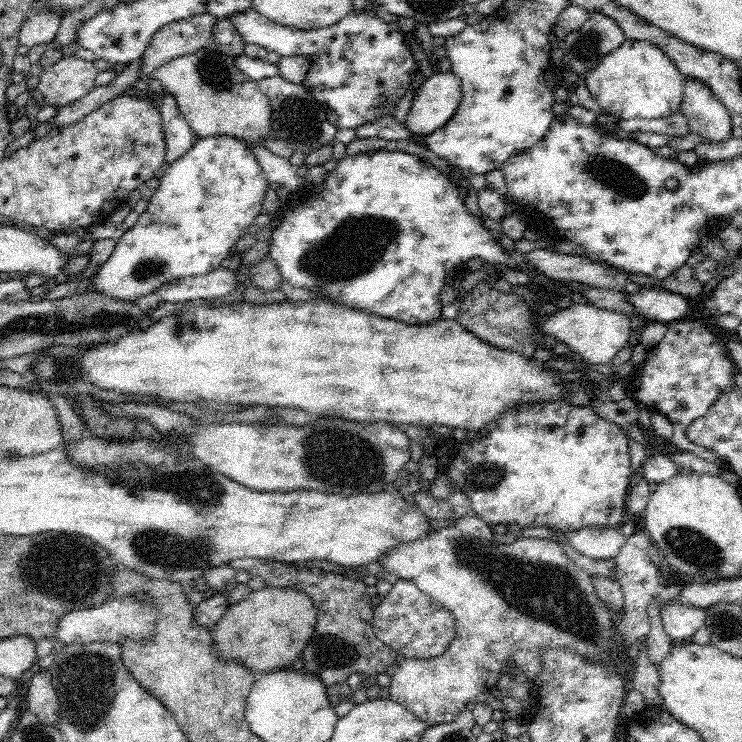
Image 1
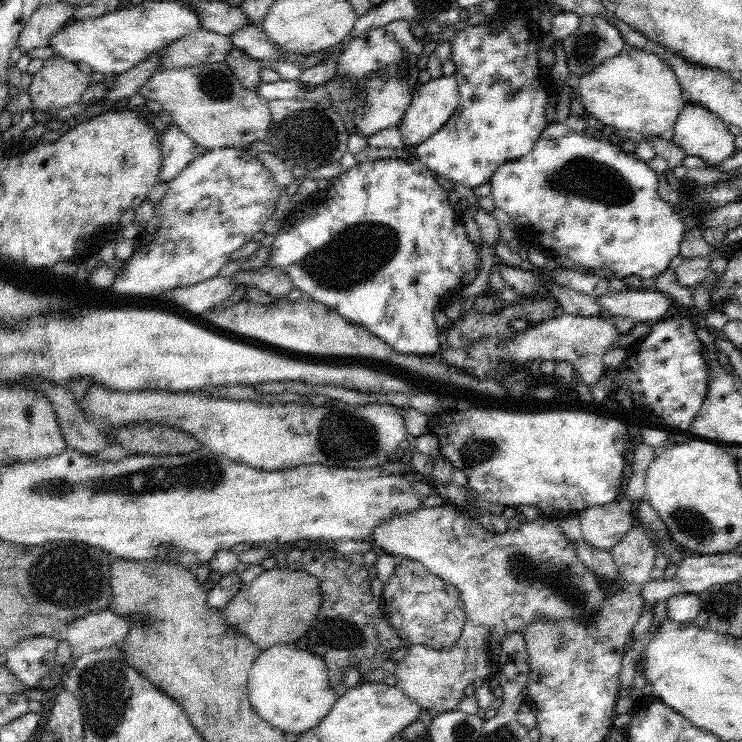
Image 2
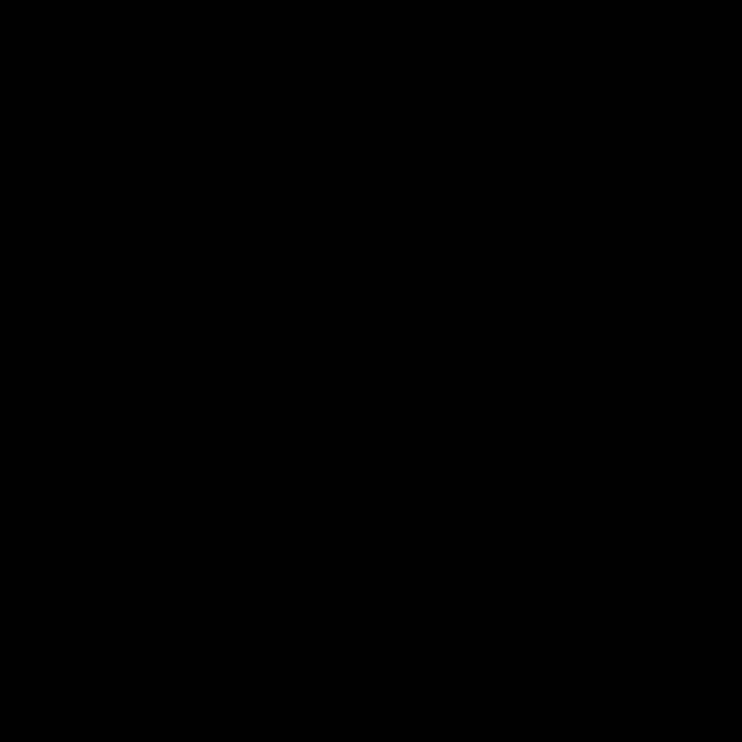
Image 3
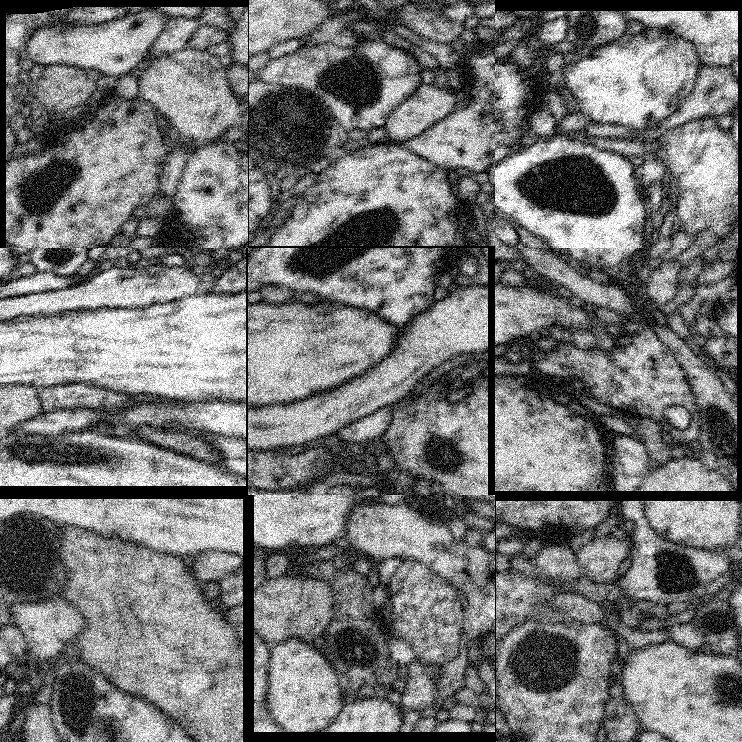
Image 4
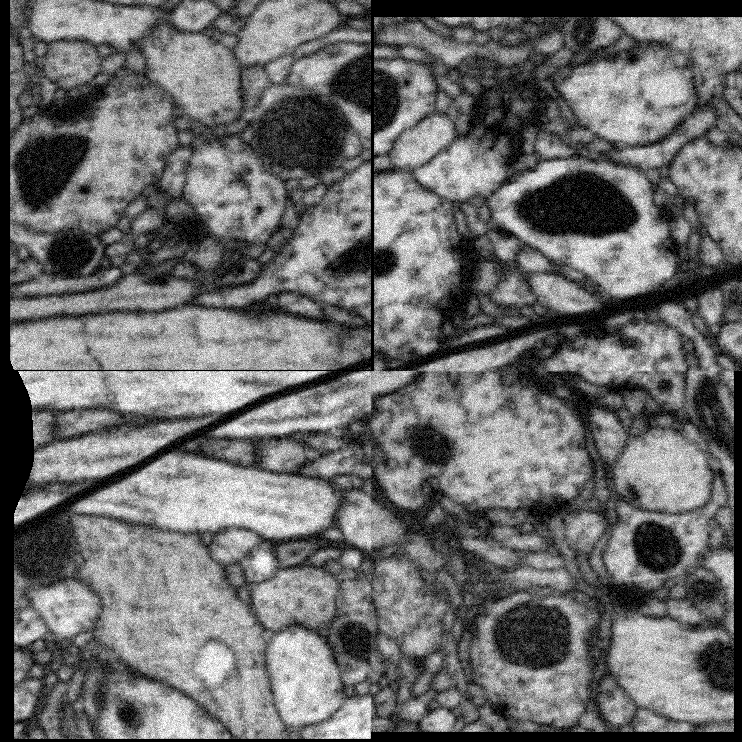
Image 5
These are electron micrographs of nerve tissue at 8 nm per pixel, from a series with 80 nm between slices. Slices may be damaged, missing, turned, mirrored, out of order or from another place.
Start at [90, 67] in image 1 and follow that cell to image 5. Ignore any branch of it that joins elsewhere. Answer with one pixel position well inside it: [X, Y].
[68, 64]

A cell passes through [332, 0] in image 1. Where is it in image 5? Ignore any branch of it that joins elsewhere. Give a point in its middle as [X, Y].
[286, 18]

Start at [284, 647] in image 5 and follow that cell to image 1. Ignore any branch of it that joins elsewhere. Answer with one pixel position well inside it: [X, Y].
[289, 710]

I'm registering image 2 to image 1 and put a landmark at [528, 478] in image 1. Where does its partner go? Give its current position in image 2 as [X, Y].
[531, 453]

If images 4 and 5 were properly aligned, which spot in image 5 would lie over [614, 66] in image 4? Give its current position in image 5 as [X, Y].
[613, 82]

